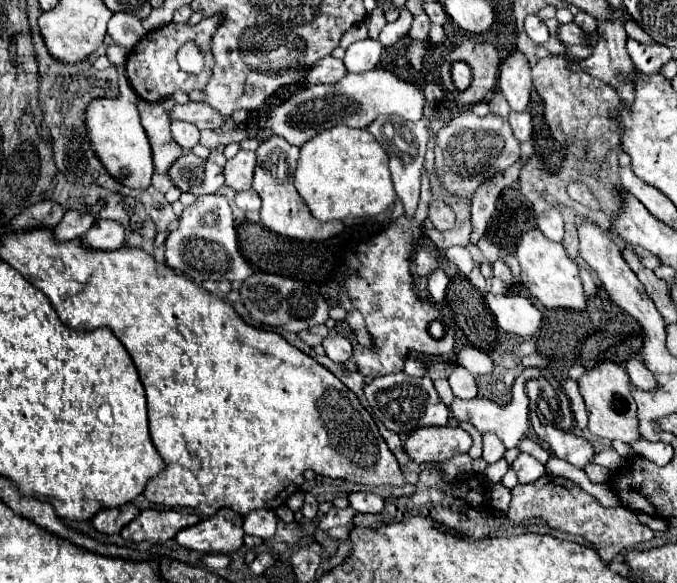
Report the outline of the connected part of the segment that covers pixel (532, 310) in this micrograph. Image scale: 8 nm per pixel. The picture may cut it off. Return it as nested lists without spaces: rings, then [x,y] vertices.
[[[493,295],[485,297],[495,321],[501,329],[515,335],[533,335],[541,327],[541,311],[527,297],[513,295]]]

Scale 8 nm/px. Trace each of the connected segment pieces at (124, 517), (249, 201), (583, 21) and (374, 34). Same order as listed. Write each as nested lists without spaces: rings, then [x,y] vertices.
[[[127,503],[119,509],[105,509],[97,513],[93,525],[101,533],[119,533],[127,523],[131,523],[139,515],[139,509],[133,503]]]
[[[249,189],[249,191],[243,191],[243,193],[235,195],[235,205],[241,211],[259,211],[261,199],[259,199],[259,195],[253,189]]]
[[[577,13],[575,15],[575,23],[585,31],[585,35],[589,37],[589,35],[593,35],[595,31],[597,31],[597,21],[591,17],[591,15],[587,15],[587,13]]]
[[[379,5],[375,7],[375,11],[365,19],[365,25],[369,29],[369,39],[379,39],[381,29],[385,27],[385,17],[383,17],[383,9],[379,9]]]

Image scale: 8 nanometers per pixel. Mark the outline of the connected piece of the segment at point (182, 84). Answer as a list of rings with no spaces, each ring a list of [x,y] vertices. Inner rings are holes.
[[[213,15],[209,19],[203,19],[201,23],[197,23],[195,27],[187,27],[185,23],[183,25],[165,25],[163,29],[157,29],[157,31],[151,31],[147,33],[135,47],[133,51],[129,53],[127,57],[127,77],[135,89],[135,93],[143,99],[143,101],[151,101],[151,103],[157,103],[157,101],[163,101],[165,97],[171,97],[175,91],[193,91],[193,89],[203,89],[203,85],[207,85],[207,77],[211,77],[211,63],[213,63],[213,57],[211,57],[211,51],[209,51],[209,41],[211,41],[211,33],[215,33],[217,25],[221,23],[221,15]],[[187,41],[195,41],[197,47],[201,49],[201,53],[205,55],[205,65],[203,65],[203,71],[193,75],[193,73],[185,73],[179,69],[179,63],[175,59],[179,47]]]

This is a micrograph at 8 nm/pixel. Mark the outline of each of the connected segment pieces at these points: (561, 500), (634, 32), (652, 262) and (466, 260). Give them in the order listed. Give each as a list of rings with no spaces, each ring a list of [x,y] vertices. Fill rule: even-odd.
[[[549,475],[539,477],[535,483],[517,485],[511,491],[511,507],[507,517],[515,523],[523,523],[527,519],[539,517],[551,529],[559,529],[571,535],[581,535],[583,539],[595,545],[595,551],[605,563],[613,559],[607,555],[619,555],[621,551],[629,549],[629,545],[649,541],[655,535],[647,525],[639,523],[637,515],[631,513],[629,509],[623,509],[623,507],[607,509],[593,495],[589,495],[585,489],[581,489],[573,481],[561,479],[561,477],[551,479]]]
[[[634,22],[625,23],[625,30],[628,37],[633,38],[641,43],[645,43],[647,45],[656,44],[655,40],[651,39],[651,36],[645,33],[645,31],[643,31],[643,29],[641,29],[641,27]]]
[[[633,247],[635,249],[635,253],[641,257],[641,261],[643,261],[643,265],[647,265],[649,269],[657,269],[659,265],[661,265],[661,261],[659,261],[659,257],[655,257],[655,255],[651,255],[651,253],[647,253],[645,249],[639,249],[639,247]]]
[[[449,247],[449,249],[445,251],[445,255],[447,255],[447,259],[449,259],[451,263],[457,265],[457,269],[459,269],[463,275],[469,275],[469,273],[471,273],[471,269],[473,269],[473,257],[471,257],[471,253],[469,253],[465,247]]]

